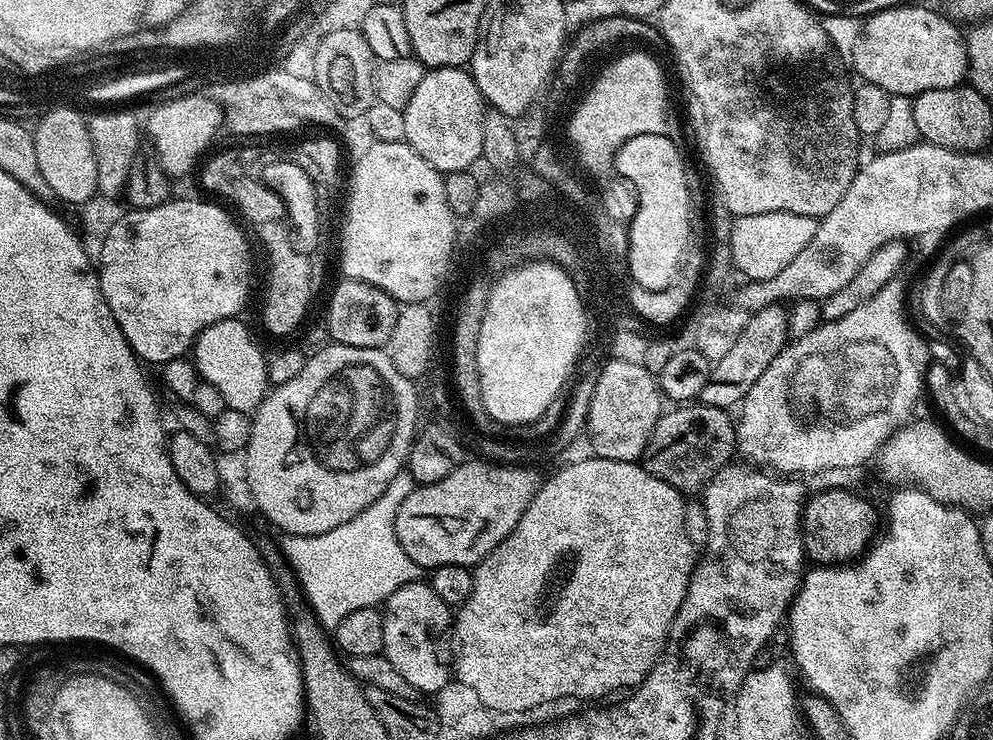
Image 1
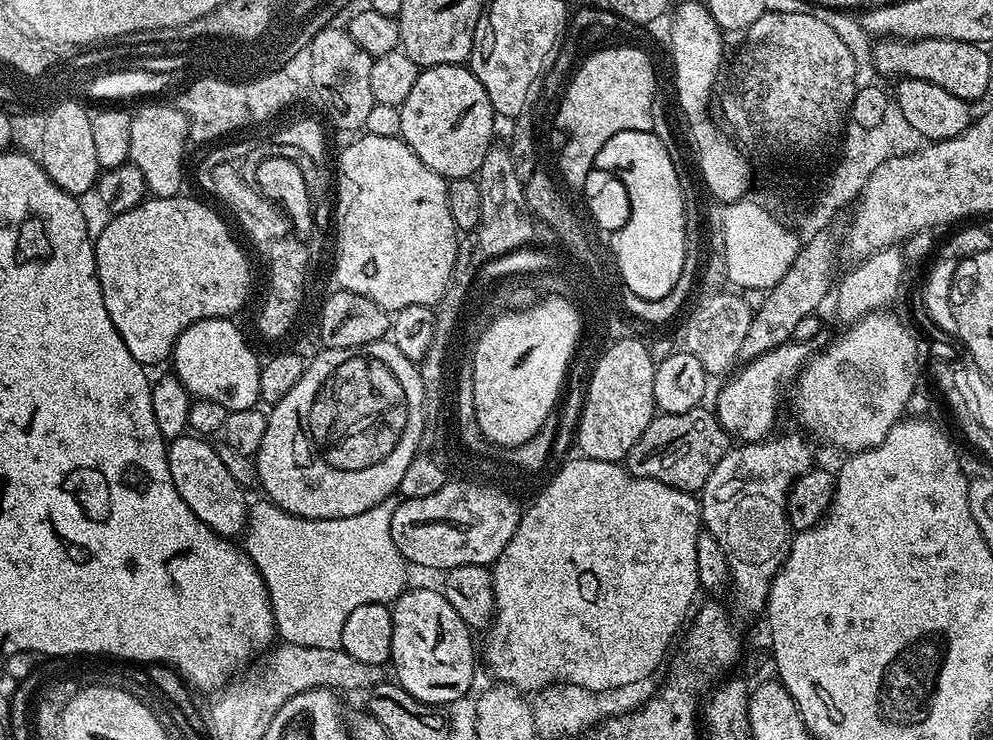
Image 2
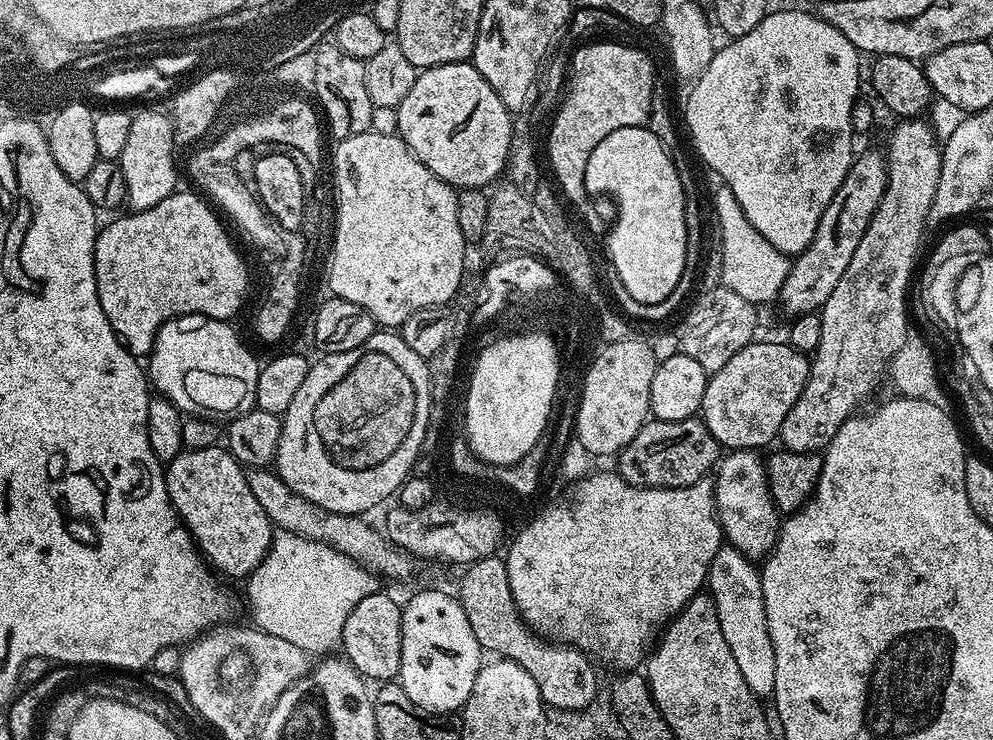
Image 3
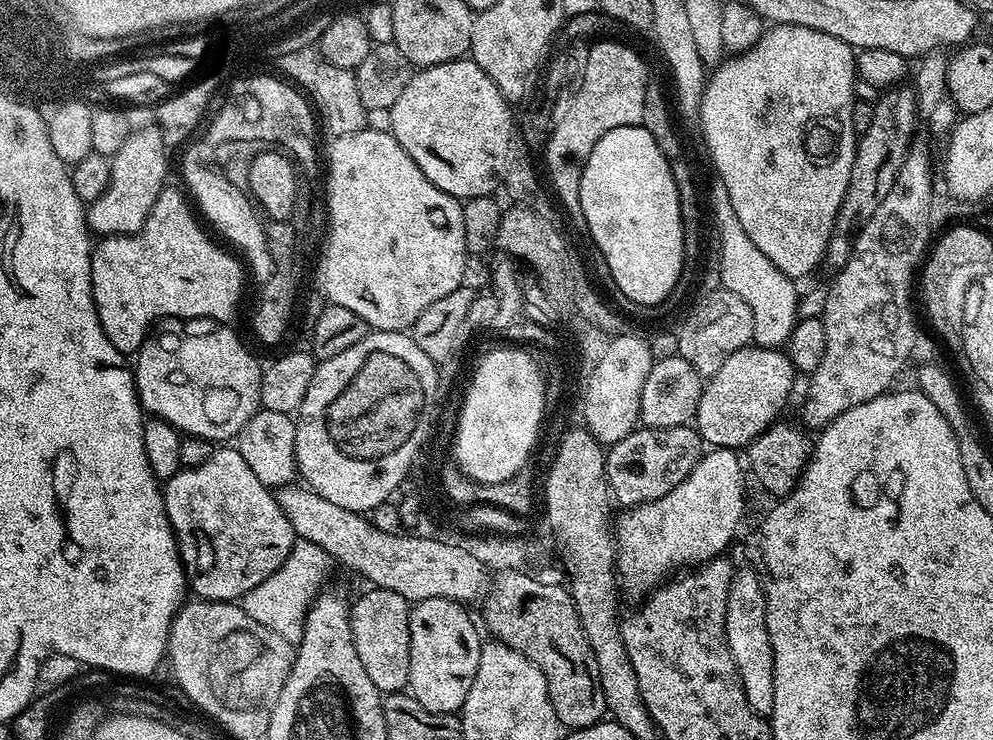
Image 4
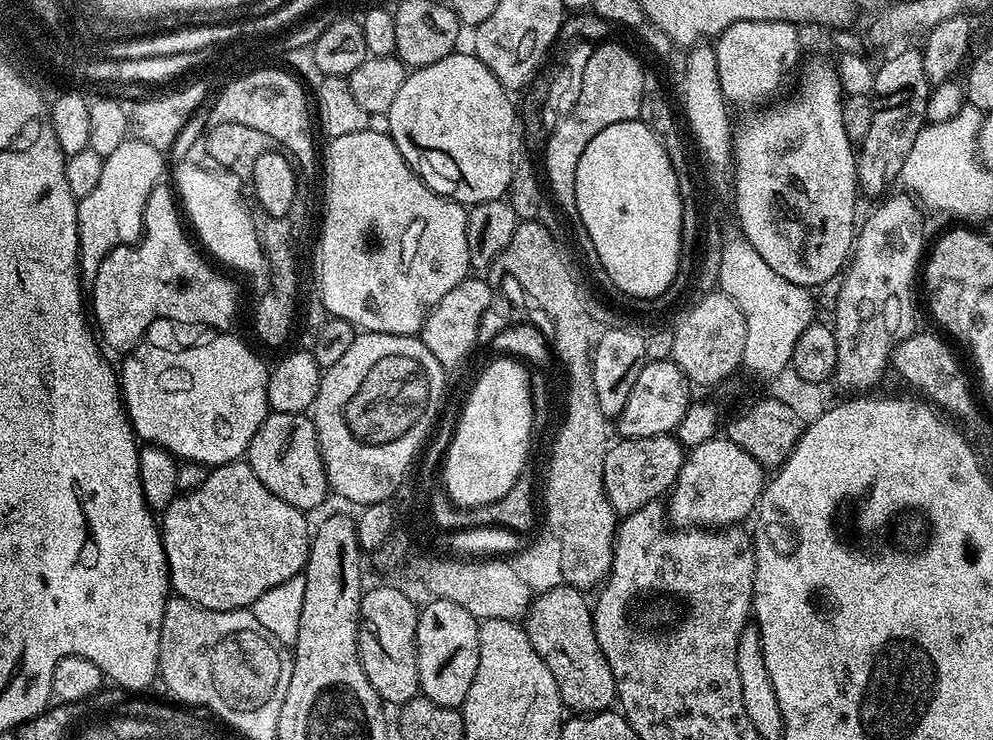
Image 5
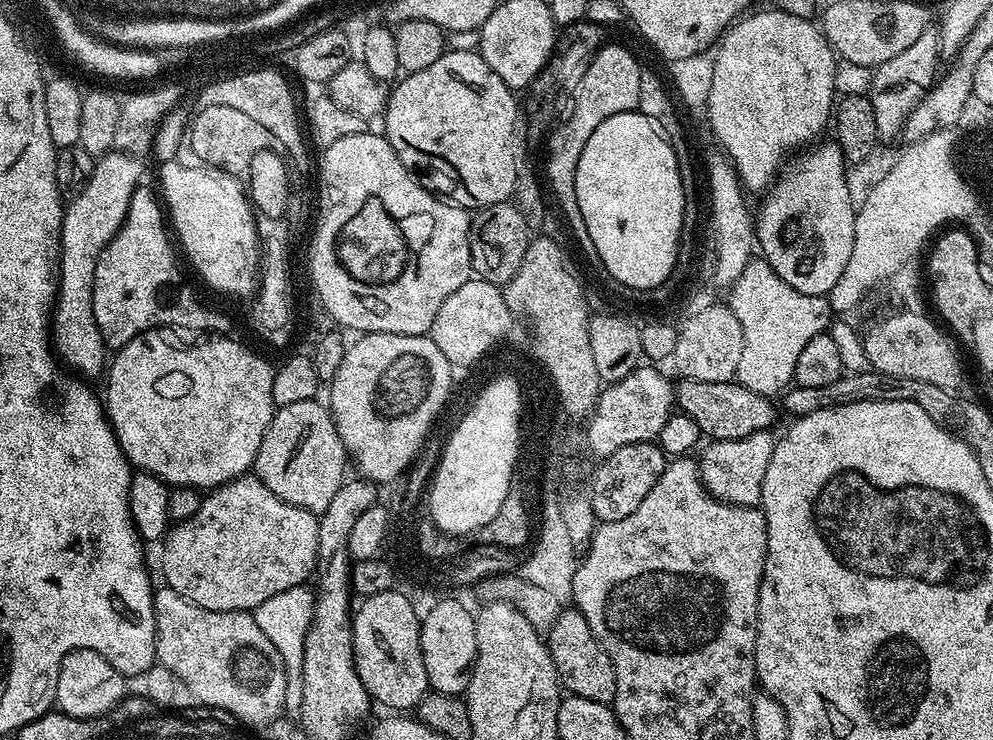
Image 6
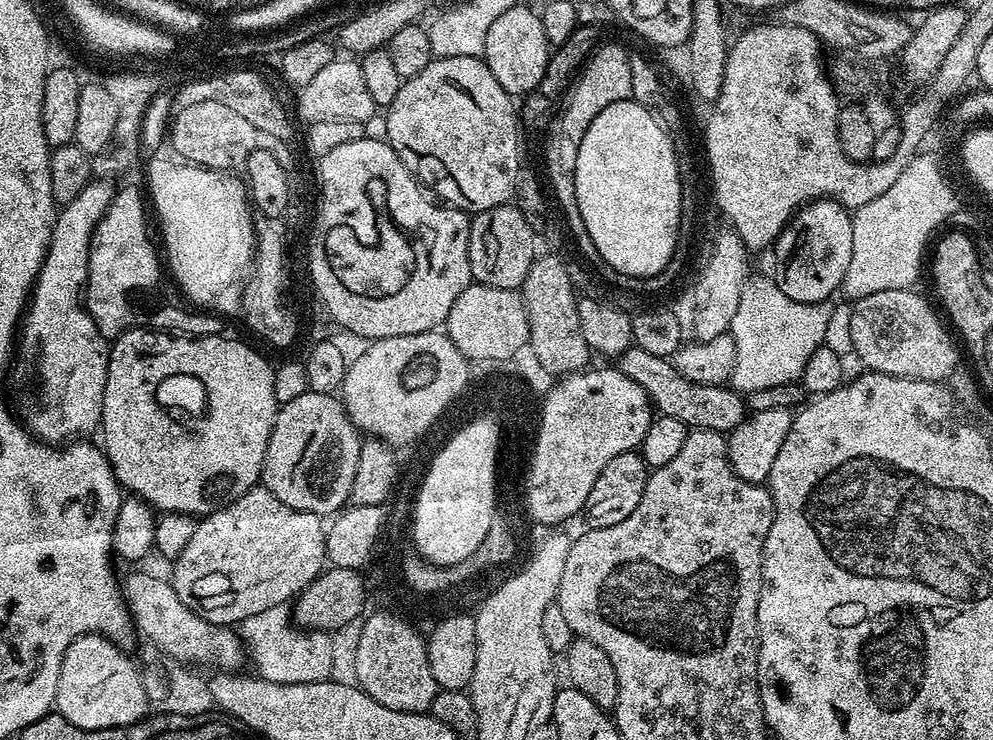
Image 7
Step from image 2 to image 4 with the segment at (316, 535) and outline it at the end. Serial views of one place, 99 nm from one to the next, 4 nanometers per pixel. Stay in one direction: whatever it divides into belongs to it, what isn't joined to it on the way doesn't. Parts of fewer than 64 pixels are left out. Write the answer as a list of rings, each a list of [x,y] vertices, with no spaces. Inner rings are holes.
[[[297,539],[286,562],[274,574],[270,574],[266,582],[254,586],[254,590],[244,596],[244,612],[250,614],[254,622],[266,626],[266,630],[274,630],[274,634],[286,638],[289,644],[299,645],[300,639],[304,637],[304,620],[308,617],[308,610],[316,603],[325,587],[323,584],[328,576],[328,564],[330,565],[330,557],[321,548]]]

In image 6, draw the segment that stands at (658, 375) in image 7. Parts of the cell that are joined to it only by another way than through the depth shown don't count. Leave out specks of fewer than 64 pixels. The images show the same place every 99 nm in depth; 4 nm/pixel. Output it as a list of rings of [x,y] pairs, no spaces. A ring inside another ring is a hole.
[[[681,379],[675,385],[675,407],[696,423],[698,430],[709,441],[737,440],[755,432],[767,432],[776,420],[777,405],[769,397],[758,394],[732,380],[726,382],[698,382]]]

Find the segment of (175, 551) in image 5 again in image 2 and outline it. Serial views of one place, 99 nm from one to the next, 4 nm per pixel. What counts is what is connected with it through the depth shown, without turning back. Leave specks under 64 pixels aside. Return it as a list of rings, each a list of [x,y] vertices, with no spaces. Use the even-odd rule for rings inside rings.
[[[180,434],[168,444],[168,465],[170,478],[186,506],[194,510],[194,514],[210,530],[219,536],[236,538],[243,533],[248,523],[249,501],[244,500],[245,489],[234,478],[230,478],[230,470],[226,470],[222,458],[218,458],[215,447],[207,439],[195,434]]]

